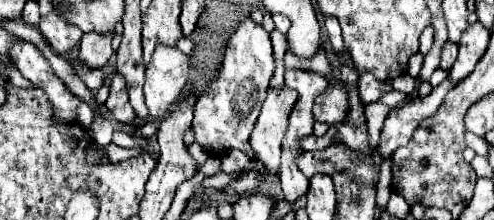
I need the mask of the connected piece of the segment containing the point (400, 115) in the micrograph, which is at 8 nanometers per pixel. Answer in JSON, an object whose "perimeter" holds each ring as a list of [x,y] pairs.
{"perimeter":[[[443,80],[437,88],[433,88],[427,98],[409,98],[403,106],[399,106],[387,116],[381,130],[381,140],[377,144],[381,160],[389,160],[397,148],[405,146],[411,140],[417,124],[437,112],[437,106],[441,106],[445,94],[451,88],[453,84],[449,80]]]}

